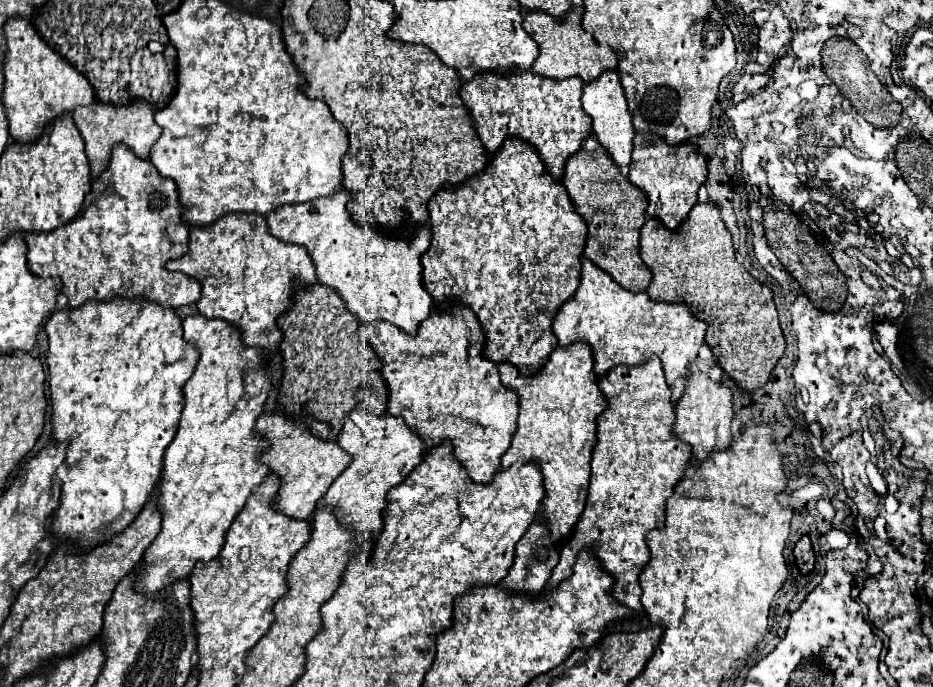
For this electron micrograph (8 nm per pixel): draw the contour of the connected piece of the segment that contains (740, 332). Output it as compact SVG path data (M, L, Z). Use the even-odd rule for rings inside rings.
M698 202L688 218L676 228L668 230L658 218L648 218L642 226L642 260L652 272L652 282L646 292L676 292L674 300L682 300L690 306L698 320L708 324L706 344L718 360L718 366L734 378L734 382L746 390L756 390L764 386L770 378L772 368L784 354L784 336L778 324L778 312L772 300L772 292L764 288L742 264L736 262L732 236L724 226L720 210L714 202Z

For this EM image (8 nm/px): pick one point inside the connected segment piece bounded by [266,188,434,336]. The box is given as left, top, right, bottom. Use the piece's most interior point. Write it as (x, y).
(379, 276)

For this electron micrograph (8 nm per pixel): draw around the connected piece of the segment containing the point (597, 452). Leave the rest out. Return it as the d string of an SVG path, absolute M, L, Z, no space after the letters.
M650 356L650 360L638 366L614 366L600 378L598 386L608 398L608 408L598 416L598 444L592 454L586 508L574 526L570 542L560 552L560 562L544 592L568 578L578 552L592 546L602 566L616 580L614 590L618 590L618 600L632 610L642 610L638 576L650 560L646 534L664 526L664 504L684 474L692 448L672 432L676 420L672 390L658 356Z

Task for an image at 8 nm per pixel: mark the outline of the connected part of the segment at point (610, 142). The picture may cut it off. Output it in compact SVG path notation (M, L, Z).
M616 70L602 72L602 76L598 76L596 80L584 84L584 88L582 88L582 106L584 106L584 112L588 116L592 116L592 130L596 134L596 138L600 140L600 144L610 152L612 160L622 170L626 170L630 160L632 160L632 148L634 148L632 140L636 136L636 130L632 126L632 114L628 112L628 104L626 104L622 86L620 86L618 72Z

